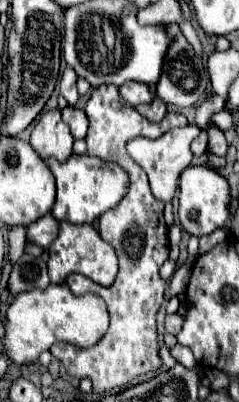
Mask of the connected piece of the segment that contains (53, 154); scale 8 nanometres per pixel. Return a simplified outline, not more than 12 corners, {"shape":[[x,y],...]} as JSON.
{"shape":[[48,110],[32,130],[30,144],[42,160],[64,162],[74,138],[60,110]]}

